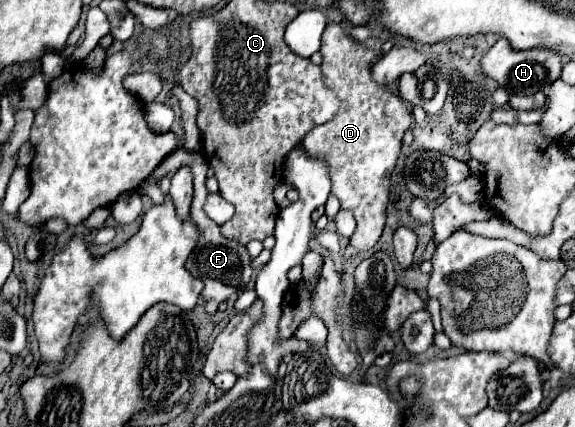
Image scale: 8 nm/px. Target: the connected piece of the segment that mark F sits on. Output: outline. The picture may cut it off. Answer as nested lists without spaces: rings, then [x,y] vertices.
[[[178,148],[174,154],[170,154],[160,166],[164,166],[164,170],[178,170],[180,166],[188,166],[194,174],[194,200],[192,200],[192,214],[190,214],[190,220],[198,226],[200,230],[200,238],[198,238],[198,244],[196,244],[196,250],[192,250],[192,254],[188,256],[188,262],[186,262],[186,270],[194,276],[194,278],[200,278],[204,282],[204,290],[202,290],[202,296],[204,296],[204,308],[208,314],[214,314],[218,310],[218,306],[228,300],[234,292],[242,292],[246,288],[246,284],[250,282],[252,278],[252,258],[248,256],[246,248],[230,238],[224,238],[220,234],[220,226],[216,222],[212,222],[206,212],[204,212],[204,202],[206,202],[206,196],[208,196],[208,190],[204,186],[206,182],[206,170],[208,170],[208,162],[206,158],[200,154],[200,152],[190,152],[186,148]]]

